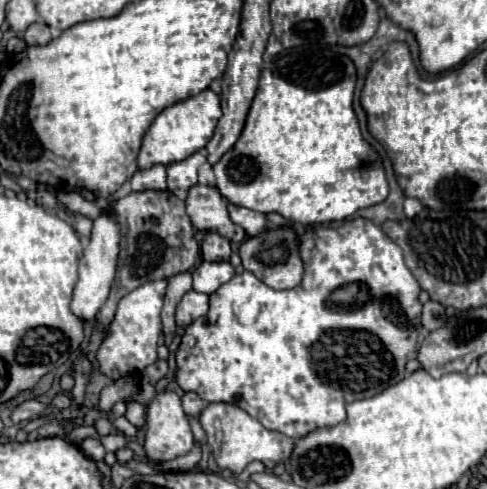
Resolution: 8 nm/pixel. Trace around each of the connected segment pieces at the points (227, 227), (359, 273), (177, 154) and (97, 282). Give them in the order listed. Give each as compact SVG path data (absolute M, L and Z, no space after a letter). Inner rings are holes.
M193 186L185 200L185 208L187 216L199 232L217 232L237 244L245 240L245 230L231 222L227 202L215 186Z
M353 218L353 220L343 222L339 228L323 228L323 226L309 228L301 236L301 258L305 264L305 276L303 276L301 284L293 290L269 292L269 286L263 284L261 280L257 280L251 272L241 272L241 274L233 276L229 282L225 282L223 286L219 286L217 292L211 294L209 312L205 316L197 318L185 330L181 344L177 348L177 382L185 392L189 392L189 390L197 392L203 398L203 402L235 404L235 406L243 408L245 412L249 412L253 418L257 418L265 428L281 432L293 440L305 438L309 432L313 432L317 428L329 428L329 426L343 422L345 416L341 416L341 406L345 404L345 400L349 404L349 402L355 402L361 398L375 396L389 386L395 386L405 374L407 360L417 358L417 340L419 340L417 328L421 324L419 322L421 316L417 316L417 312L421 312L421 304L417 300L421 288L419 288L417 280L413 280L413 274L409 272L409 268L405 268L401 248L397 248L397 244L393 244L393 240L389 240L383 234L383 230L379 226L375 226L371 220ZM409 316L413 316L413 320L417 320L417 324L413 324L413 328L409 328L409 324L405 324L405 320L409 320Z
M211 88L199 92L197 96L191 96L187 100L181 100L181 102L165 108L153 120L151 128L143 136L141 152L139 152L139 158L137 158L137 168L151 168L153 164L169 166L169 164L181 162L187 156L191 156L193 152L205 148L207 142L213 136L213 130L215 130L219 118L221 118L219 96Z
M103 212L93 222L89 244L83 252L83 258L79 260L79 280L75 284L73 298L71 298L71 312L83 322L93 320L109 296L109 288L111 288L111 282L115 278L115 268L117 268L117 240L119 240L117 222L113 220L113 216Z

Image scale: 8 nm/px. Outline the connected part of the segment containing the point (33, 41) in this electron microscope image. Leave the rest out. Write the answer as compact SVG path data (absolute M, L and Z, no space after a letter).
M35 22L27 28L25 32L25 42L27 46L43 46L51 40L51 28L45 22Z

